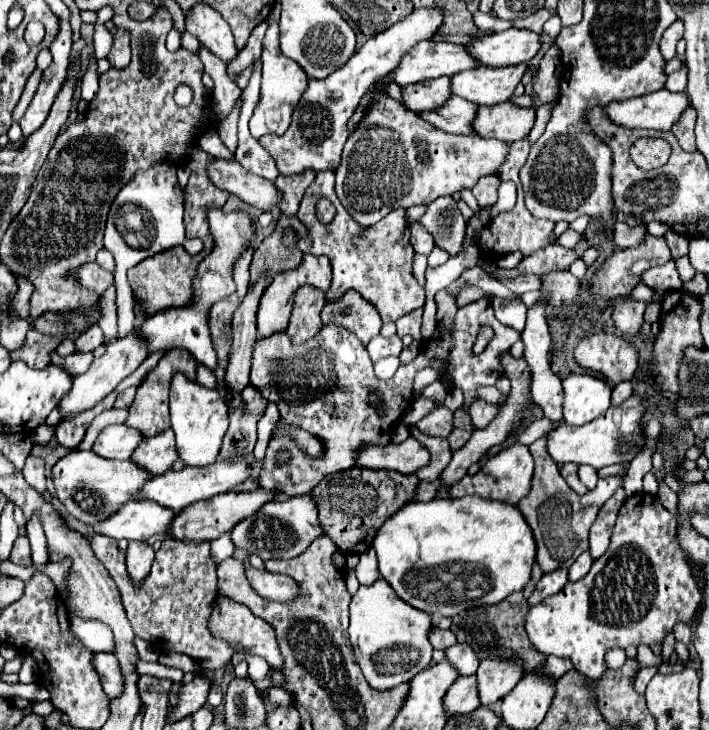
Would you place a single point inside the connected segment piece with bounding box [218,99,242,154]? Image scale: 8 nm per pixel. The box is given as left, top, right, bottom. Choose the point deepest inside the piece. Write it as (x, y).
(227, 131)

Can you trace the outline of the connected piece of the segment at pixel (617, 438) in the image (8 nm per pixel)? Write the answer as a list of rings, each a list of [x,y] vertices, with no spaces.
[[[632,396],[622,406],[612,406],[604,416],[584,424],[584,426],[568,426],[560,424],[554,428],[546,440],[548,440],[548,454],[558,462],[574,462],[574,464],[588,464],[592,468],[602,468],[610,464],[630,464],[632,458],[642,450],[644,438],[640,434],[642,428],[642,412],[644,406],[640,404],[638,396]]]

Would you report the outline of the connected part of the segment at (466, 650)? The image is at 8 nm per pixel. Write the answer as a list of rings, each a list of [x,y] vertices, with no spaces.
[[[456,642],[454,646],[450,646],[450,648],[446,650],[446,656],[448,656],[448,660],[458,668],[458,672],[460,672],[462,676],[476,674],[480,660],[478,660],[478,656],[476,656],[476,652],[472,650],[470,644]]]

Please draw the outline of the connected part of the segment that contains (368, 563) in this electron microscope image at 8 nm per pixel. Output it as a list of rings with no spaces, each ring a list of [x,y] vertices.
[[[368,548],[360,556],[360,562],[356,566],[356,578],[364,586],[368,586],[368,584],[372,584],[372,582],[376,582],[380,578],[380,572],[378,572],[378,566],[376,566],[376,552],[374,552],[374,548]]]

